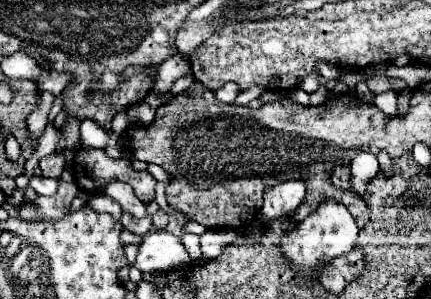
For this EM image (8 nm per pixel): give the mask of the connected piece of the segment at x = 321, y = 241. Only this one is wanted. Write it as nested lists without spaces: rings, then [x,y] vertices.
[[[322,199],[318,209],[312,211],[304,221],[300,221],[292,231],[284,235],[280,241],[282,257],[290,259],[290,267],[308,281],[320,281],[322,267],[332,259],[352,251],[358,239],[358,227],[350,215],[350,211],[338,203],[336,199]]]

